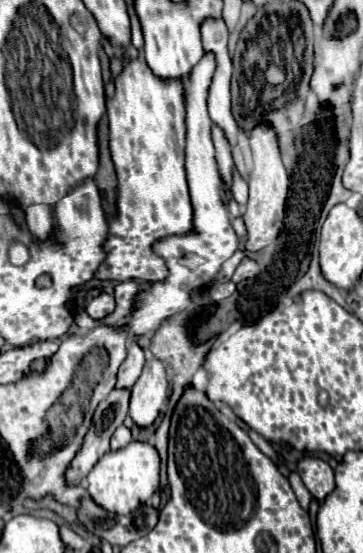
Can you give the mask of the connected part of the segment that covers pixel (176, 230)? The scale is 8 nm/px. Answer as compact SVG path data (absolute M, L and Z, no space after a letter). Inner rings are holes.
M142 58L130 60L122 74L116 76L116 94L106 100L106 114L110 124L110 154L118 178L116 212L108 218L108 236L102 244L106 258L98 266L94 278L98 280L138 280L162 282L168 278L168 266L162 256L154 252L154 244L168 236L186 236L194 232L194 208L190 202L186 170L184 170L184 102L176 82L160 82Z

